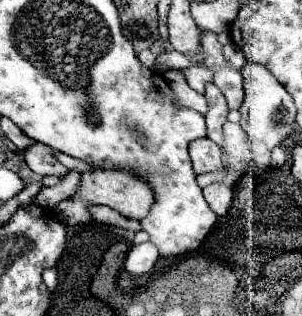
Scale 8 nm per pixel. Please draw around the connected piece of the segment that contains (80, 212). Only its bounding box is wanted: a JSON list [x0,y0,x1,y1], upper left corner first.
[55,170,155,224]

